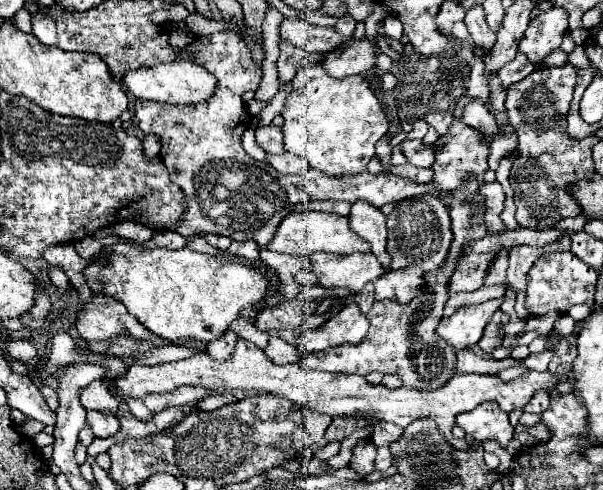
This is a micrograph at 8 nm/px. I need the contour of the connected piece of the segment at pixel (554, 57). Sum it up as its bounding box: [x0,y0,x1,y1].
[542,48,566,68]

